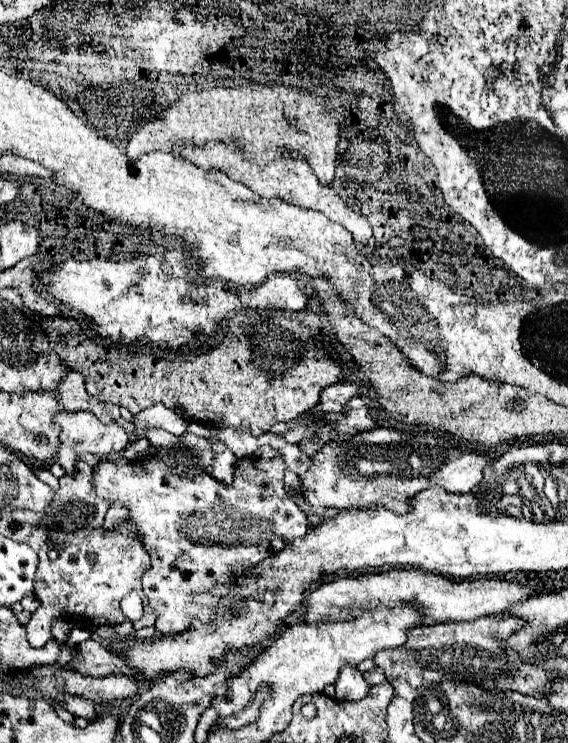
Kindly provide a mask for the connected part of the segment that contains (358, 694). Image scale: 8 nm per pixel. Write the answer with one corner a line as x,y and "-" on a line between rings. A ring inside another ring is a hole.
345,664
345,668
341,668
339,678
335,682
335,690
337,690
337,700
357,702
367,696
369,684
363,678
363,672
357,670
357,666

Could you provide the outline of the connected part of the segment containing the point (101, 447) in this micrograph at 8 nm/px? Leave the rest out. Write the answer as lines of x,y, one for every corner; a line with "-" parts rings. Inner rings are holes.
61,412
61,414
55,414
53,416
53,422
61,426
61,446
59,446
59,456
57,456
57,462
63,466
63,470
71,476
75,474
75,464
79,460
81,454
103,454
103,456
115,456
115,454
121,454
127,444
129,444
129,438
127,438
127,432
123,426
119,426
117,422
111,422
111,424
103,424
97,416
93,416
91,412

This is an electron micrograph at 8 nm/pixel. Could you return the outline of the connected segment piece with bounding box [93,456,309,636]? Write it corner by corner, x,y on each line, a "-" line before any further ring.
277,456
273,460
261,460
261,458
245,458
245,460
239,460
237,462
237,470
233,474
233,484
227,486
219,480
215,480
211,474
207,474
205,470
189,470
189,472
175,472
173,468
167,468
163,462
155,460
155,458
139,458
139,460
133,460
133,462
109,462
109,460
103,460
97,470
95,470
95,476
93,476
93,486
95,486
95,492
97,496
101,498
109,498
111,502
117,502
117,504
123,504
129,508
129,518
137,524
137,532
139,532
139,540
145,544
147,552
151,554
151,568
143,574
143,592
145,596
149,598
149,604
153,606
155,614
157,614
157,620
155,620
155,630
157,634
161,636
173,636
175,632
185,632
193,620
199,619
204,624
209,624
216,619
215,608
218,605
219,594
225,594
225,590
229,590
233,586
233,580
237,580
237,576
257,576
255,574
255,568
261,560
269,558
269,556
275,556
277,552
281,552
285,548
285,544
289,544
291,540
295,538
301,538
307,534
309,530
309,520
305,516
305,512
287,496
285,488
283,488
283,474
285,474
285,460
283,456

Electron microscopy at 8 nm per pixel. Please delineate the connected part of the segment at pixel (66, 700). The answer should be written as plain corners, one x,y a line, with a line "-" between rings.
63,692
63,706
67,712
71,712
73,716
81,716
89,722
93,722
97,718
97,710
95,710
95,702
83,696
71,696
67,692

